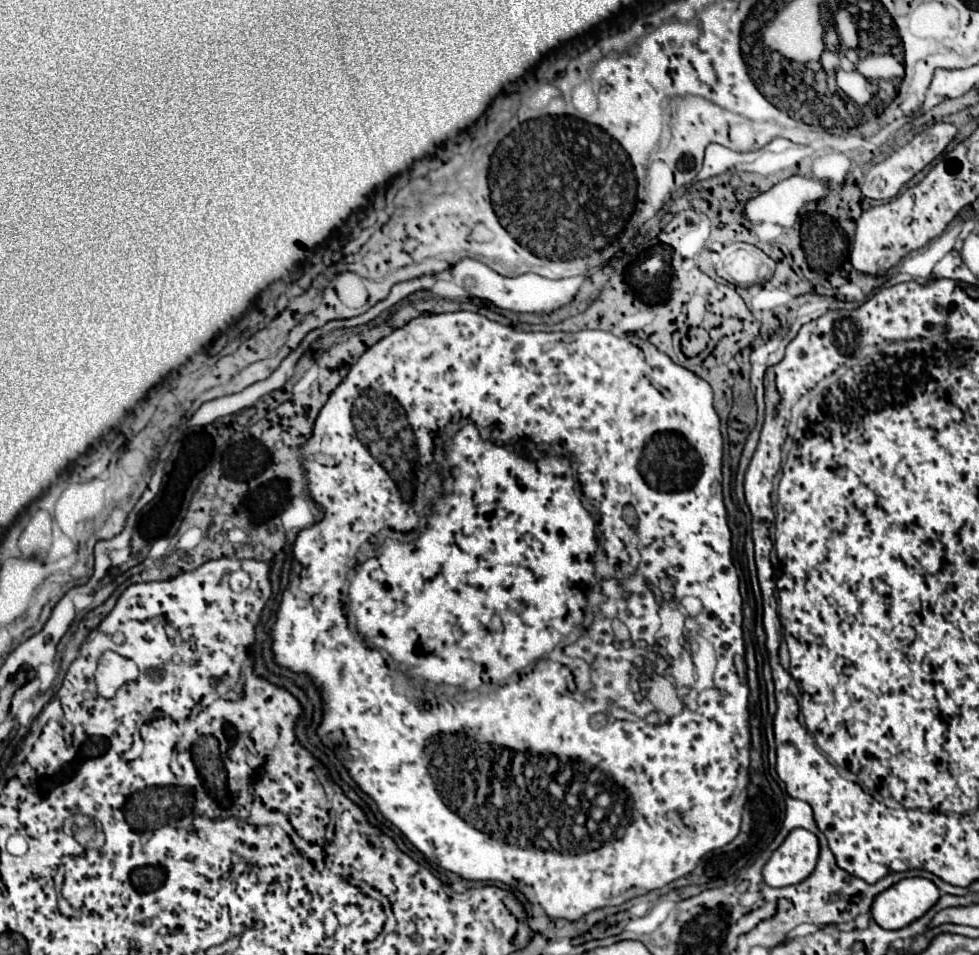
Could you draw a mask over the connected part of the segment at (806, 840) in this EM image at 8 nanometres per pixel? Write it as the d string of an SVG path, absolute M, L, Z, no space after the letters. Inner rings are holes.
M794 828L786 840L772 852L762 868L764 882L772 888L802 882L814 870L818 860L818 838L804 828Z

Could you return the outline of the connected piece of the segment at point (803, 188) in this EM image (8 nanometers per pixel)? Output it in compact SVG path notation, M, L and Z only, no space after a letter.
M790 176L770 190L750 198L744 206L742 216L752 224L774 222L780 226L792 226L798 218L800 208L810 202L826 196L826 186L820 180Z

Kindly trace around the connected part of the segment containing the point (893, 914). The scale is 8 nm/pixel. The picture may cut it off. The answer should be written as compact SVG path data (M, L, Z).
M914 876L902 878L880 892L870 908L874 922L886 930L898 930L924 916L940 898L934 882Z

